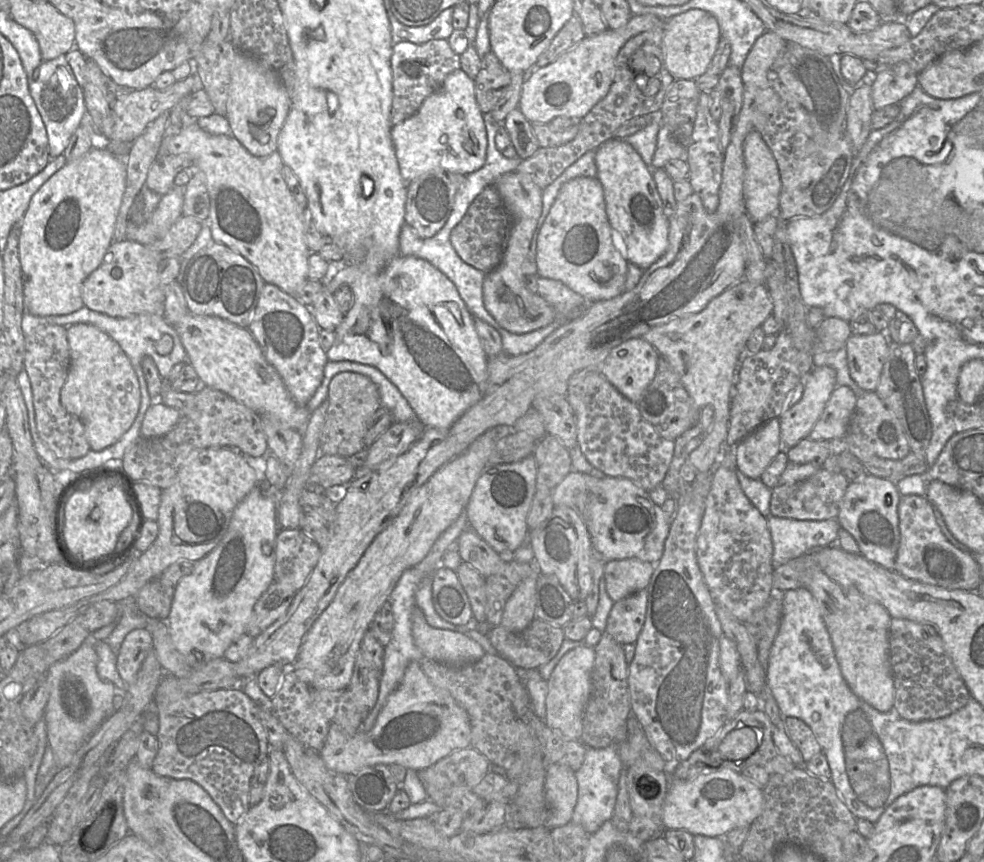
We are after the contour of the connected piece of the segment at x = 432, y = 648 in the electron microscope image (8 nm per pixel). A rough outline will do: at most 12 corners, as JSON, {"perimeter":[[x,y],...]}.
{"perimeter":[[415,607],[414,643],[425,658],[467,664],[487,654],[463,633],[430,626]]}

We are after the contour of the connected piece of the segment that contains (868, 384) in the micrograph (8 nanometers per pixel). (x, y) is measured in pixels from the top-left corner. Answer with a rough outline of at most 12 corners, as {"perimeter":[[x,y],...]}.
{"perimeter":[[885,332],[851,335],[851,378],[875,391],[889,354]]}

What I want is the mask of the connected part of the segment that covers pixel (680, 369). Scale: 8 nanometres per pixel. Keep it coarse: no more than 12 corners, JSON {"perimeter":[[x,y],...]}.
{"perimeter":[[742,278],[702,311],[641,337],[696,406],[714,411],[688,457],[710,470],[751,332],[772,315]]}

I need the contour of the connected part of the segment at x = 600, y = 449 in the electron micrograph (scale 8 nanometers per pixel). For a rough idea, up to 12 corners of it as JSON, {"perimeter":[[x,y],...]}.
{"perimeter":[[589,367],[565,395],[604,476],[661,486],[674,440]]}

